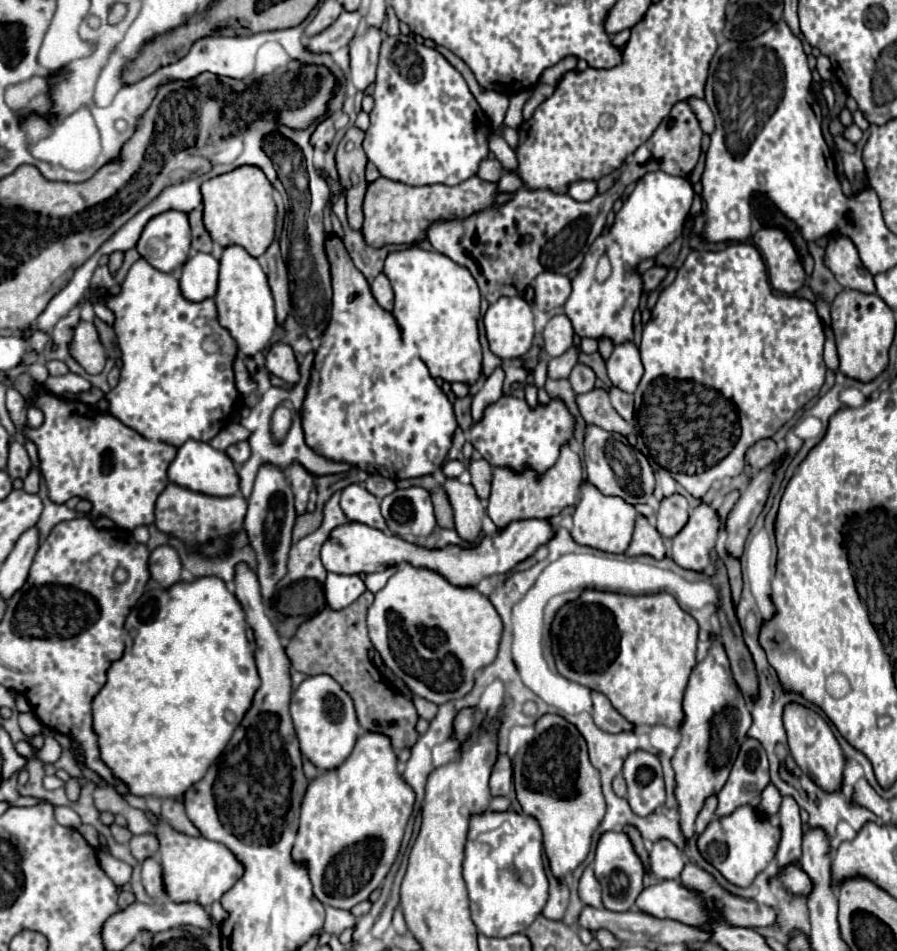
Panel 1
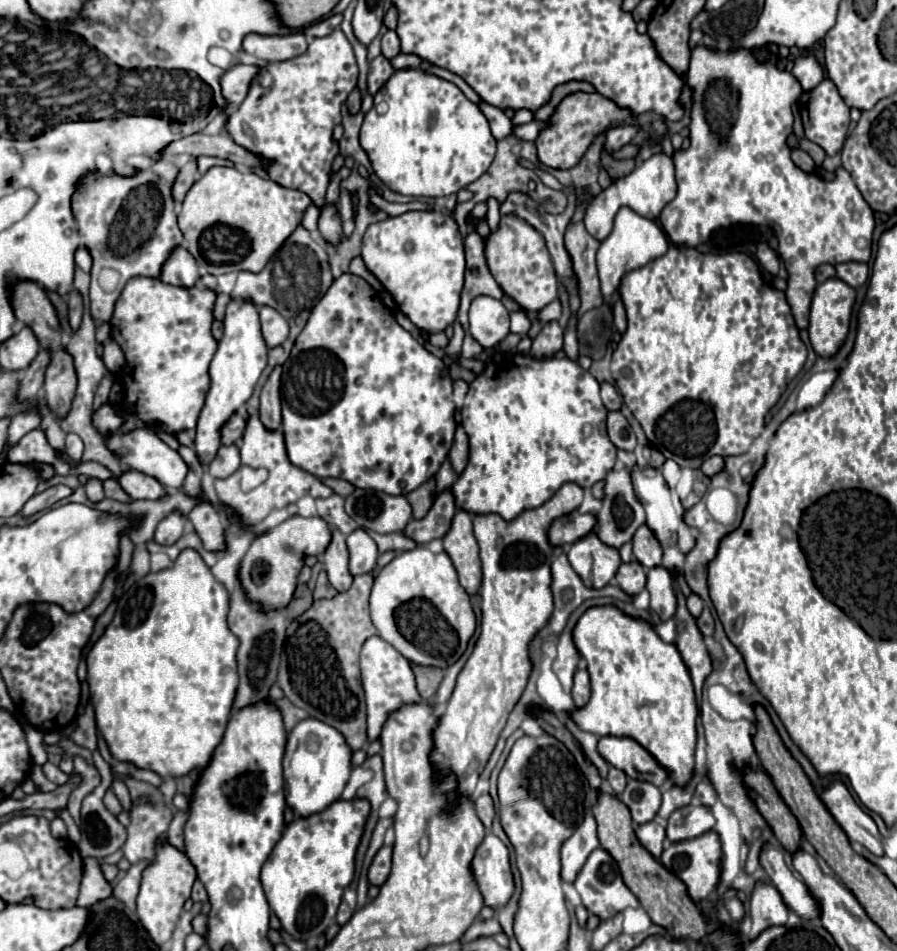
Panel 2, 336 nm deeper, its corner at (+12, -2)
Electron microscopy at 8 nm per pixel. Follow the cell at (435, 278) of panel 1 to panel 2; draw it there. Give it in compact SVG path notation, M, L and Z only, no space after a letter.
M407 211L403 215L373 223L367 227L363 235L361 257L367 269L383 283L383 287L395 299L397 307L411 319L417 331L427 331L429 335L433 335L445 331L449 325L457 321L459 297L461 297L463 273L465 273L465 253L463 253L463 237L459 233L459 227L449 213Z

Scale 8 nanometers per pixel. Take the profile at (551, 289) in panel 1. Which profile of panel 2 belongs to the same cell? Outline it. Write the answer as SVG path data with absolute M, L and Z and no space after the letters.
M513 215L501 217L499 231L491 233L485 243L485 255L491 275L495 277L499 287L525 311L539 311L547 303L557 299L557 277L551 263L551 255L545 247L543 237L529 223Z

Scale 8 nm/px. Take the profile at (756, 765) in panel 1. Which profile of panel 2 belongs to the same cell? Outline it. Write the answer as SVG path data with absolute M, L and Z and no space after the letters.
M685 805L671 813L667 821L667 839L669 841L683 841L703 835L705 831L711 831L715 825L715 817L711 807L697 805L691 811L691 805Z

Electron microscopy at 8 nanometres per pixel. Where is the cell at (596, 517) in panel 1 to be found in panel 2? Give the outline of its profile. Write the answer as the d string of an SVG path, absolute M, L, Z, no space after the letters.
M595 531L575 541L569 547L567 557L571 567L577 571L577 575L581 575L583 583L595 589L605 587L615 577L621 565L619 551L615 547L601 543Z

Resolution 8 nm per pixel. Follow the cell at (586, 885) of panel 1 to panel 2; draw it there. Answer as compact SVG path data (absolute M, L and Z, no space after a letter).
M587 815L581 827L577 827L577 831L561 847L561 877L565 883L573 883L573 879L577 879L585 859L597 847L597 823L591 815Z

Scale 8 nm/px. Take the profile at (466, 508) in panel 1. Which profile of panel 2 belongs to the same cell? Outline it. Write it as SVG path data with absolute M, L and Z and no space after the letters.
M457 509L451 529L443 537L445 553L451 557L461 585L467 589L469 595L475 595L481 585L481 561L479 561L479 547L473 535L471 515L467 511Z

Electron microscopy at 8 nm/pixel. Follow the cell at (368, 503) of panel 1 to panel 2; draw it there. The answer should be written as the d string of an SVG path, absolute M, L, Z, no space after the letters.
M355 529L351 535L347 535L347 547L349 547L349 571L351 575L371 573L377 561L377 545L369 537L365 529Z

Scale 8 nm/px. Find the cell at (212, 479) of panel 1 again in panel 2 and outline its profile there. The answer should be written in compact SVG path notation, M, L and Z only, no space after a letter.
M135 429L131 433L125 433L125 435L119 435L119 433L111 433L105 439L107 448L123 465L127 465L129 469L135 469L135 471L141 471L149 477L155 477L157 481L161 481L163 485L167 487L183 487L183 481L189 473L189 467L187 463L181 459L181 455L171 449L167 443L163 443L155 433L149 433L147 429Z

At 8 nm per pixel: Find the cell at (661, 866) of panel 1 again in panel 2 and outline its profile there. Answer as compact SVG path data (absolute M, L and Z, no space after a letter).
M649 821L649 823L643 823L637 827L637 839L641 841L641 845L655 857L659 859L661 853L663 853L663 843L665 843L665 829L655 823L655 821Z

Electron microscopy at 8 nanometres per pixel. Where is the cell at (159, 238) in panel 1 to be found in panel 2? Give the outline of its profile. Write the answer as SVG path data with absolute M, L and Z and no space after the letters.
M175 247L173 255L169 255L165 261L165 267L161 267L159 279L177 287L193 287L199 279L197 263L185 247Z

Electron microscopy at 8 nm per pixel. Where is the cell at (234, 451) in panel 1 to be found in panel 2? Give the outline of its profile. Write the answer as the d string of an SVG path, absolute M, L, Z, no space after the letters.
M223 445L219 447L215 459L209 463L207 467L207 473L211 477L229 477L231 473L235 473L239 469L241 461L239 461L239 449L235 445Z

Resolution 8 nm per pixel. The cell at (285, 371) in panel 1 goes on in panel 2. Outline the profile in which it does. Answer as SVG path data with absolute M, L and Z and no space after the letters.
M261 307L259 315L261 315L261 331L263 331L263 339L265 339L267 347L269 349L279 347L289 335L287 321L271 307Z

